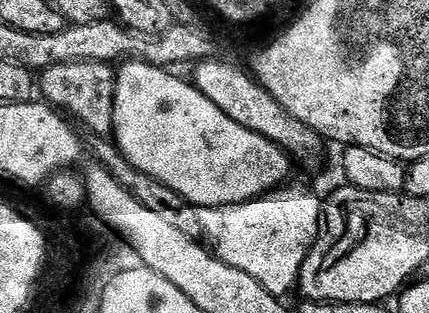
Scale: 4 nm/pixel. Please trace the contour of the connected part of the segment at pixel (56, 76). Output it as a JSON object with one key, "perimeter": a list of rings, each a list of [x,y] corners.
{"perimeter":[[[63,62],[62,64],[54,64],[53,66],[48,66],[43,72],[39,75],[38,78],[38,90],[42,95],[43,101],[47,103],[47,105],[55,108],[57,111],[63,112],[69,119],[75,120],[77,118],[78,121],[81,122],[82,125],[85,126],[86,129],[89,130],[89,135],[98,137],[98,138],[106,138],[112,134],[112,125],[114,124],[114,96],[116,95],[116,70],[113,69],[111,65],[107,62]]]}

